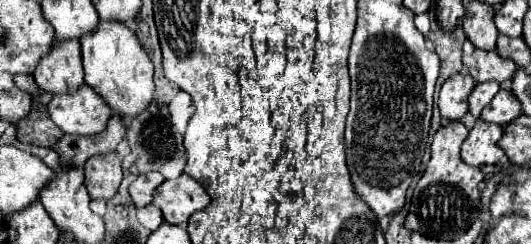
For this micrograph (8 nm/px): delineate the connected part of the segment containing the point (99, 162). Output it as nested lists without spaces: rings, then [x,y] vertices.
[[[117,153],[93,157],[85,163],[85,187],[91,199],[109,199],[121,185],[121,161]]]

